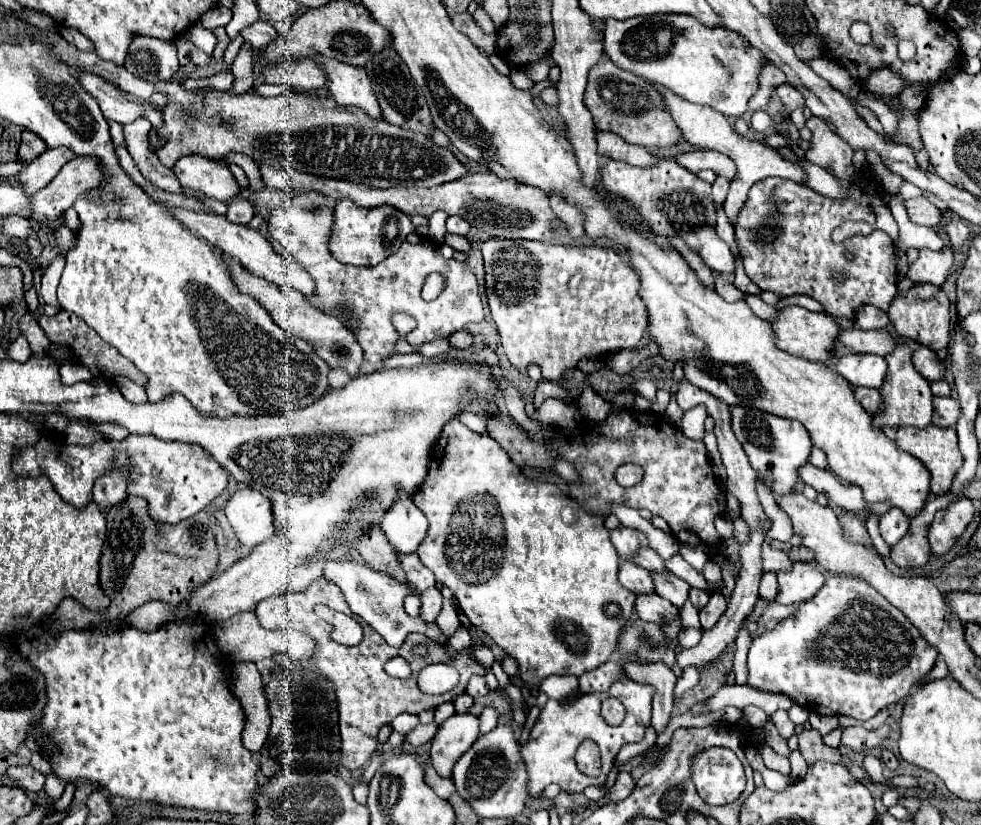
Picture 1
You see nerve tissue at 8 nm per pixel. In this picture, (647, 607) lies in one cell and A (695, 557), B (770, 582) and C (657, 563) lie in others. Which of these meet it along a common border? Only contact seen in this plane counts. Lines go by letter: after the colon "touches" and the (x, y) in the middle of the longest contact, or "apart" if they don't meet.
A: apart
B: apart
C: apart

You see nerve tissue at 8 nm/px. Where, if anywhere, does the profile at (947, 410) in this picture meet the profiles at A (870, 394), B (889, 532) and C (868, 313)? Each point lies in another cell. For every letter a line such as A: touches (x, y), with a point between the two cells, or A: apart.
A: apart
B: apart
C: apart

